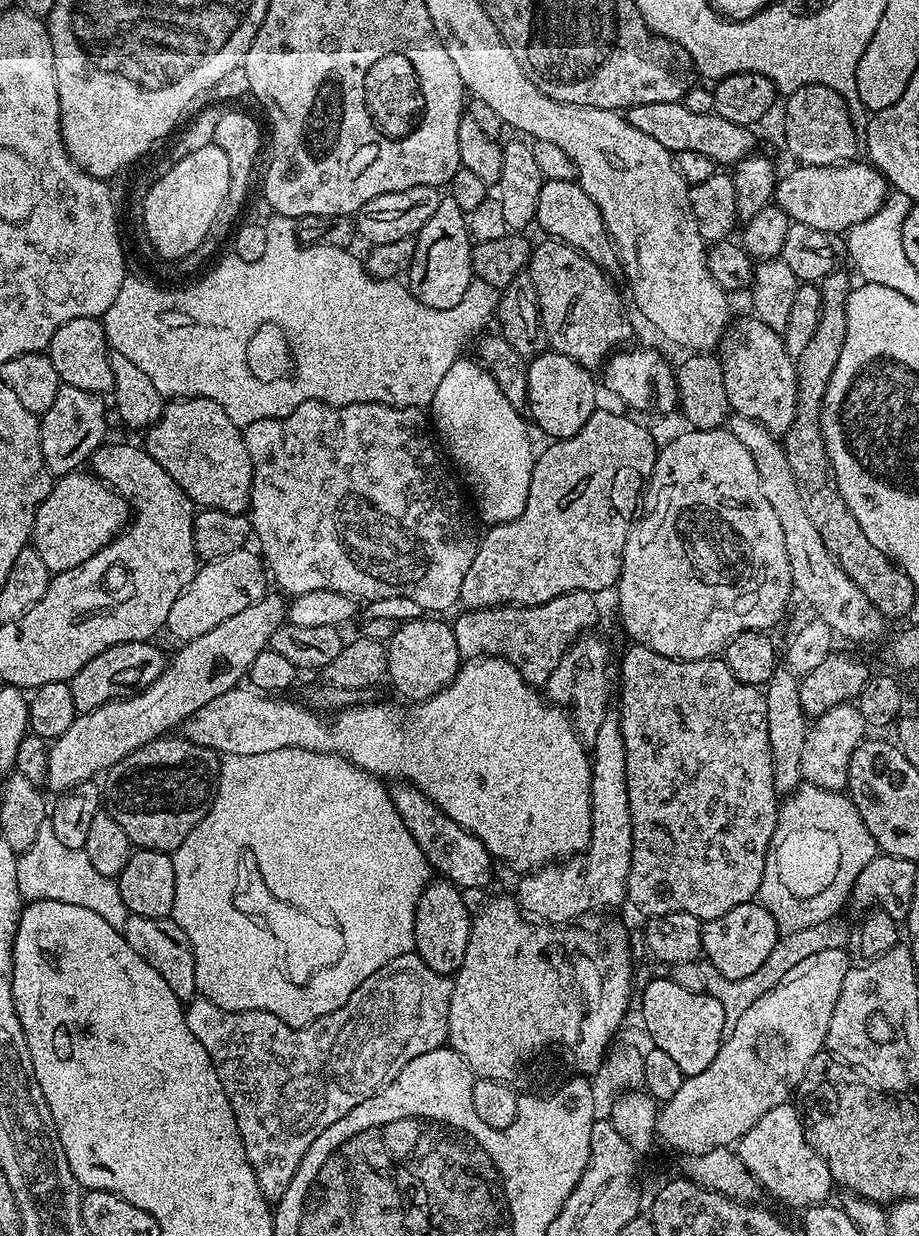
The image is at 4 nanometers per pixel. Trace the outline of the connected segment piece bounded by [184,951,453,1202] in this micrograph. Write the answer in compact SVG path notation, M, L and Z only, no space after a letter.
M415 951L407 952L386 962L386 966L382 966L374 974L370 974L370 978L362 981L356 987L354 994L350 994L350 998L341 1008L310 1022L305 1028L286 1026L286 1022L282 1022L282 1018L278 1018L266 1010L246 1010L245 1012L222 1010L218 1006L214 1006L214 1002L210 1002L201 995L187 1001L184 1009L186 1026L190 1026L190 1034L194 1034L194 1038L198 1038L198 1042L202 1042L202 1046L206 1046L206 1054L210 1054L210 1058L218 1070L218 1078L226 1090L226 1098L230 1098L230 1106L234 1110L234 1118L238 1122L238 1130L242 1134L242 1146L246 1146L246 1158L250 1162L250 1166L254 1170L254 1178L258 1178L258 1186L267 1200L279 1202L282 1194L286 1194L286 1186L290 1186L290 1178L294 1178L302 1158L306 1158L306 1150L310 1150L310 1146L314 1146L314 1138L318 1138L318 1134L322 1134L322 1130L326 1130L326 1126L334 1126L334 1122L338 1122L338 1118L350 1114L350 1110L354 1110L354 1106L366 1102L366 1098L374 1098L374 1094L381 1092L414 1058L418 1058L430 1050L445 1047L448 1038L452 981L453 977L443 976L430 970L430 966L426 966L426 962L422 962L422 958L416 955Z

